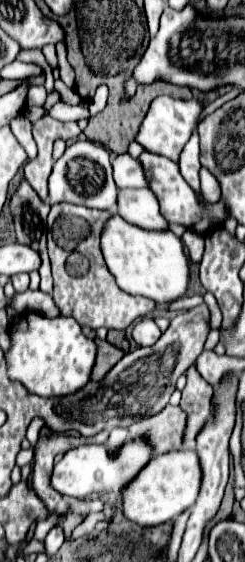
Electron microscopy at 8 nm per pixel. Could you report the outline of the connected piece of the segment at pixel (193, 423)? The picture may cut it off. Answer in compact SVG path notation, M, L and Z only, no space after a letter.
M195 364L189 366L185 374L187 374L187 384L181 392L181 408L189 414L185 430L185 446L193 448L197 432L203 428L203 422L211 416L213 386L201 378Z

